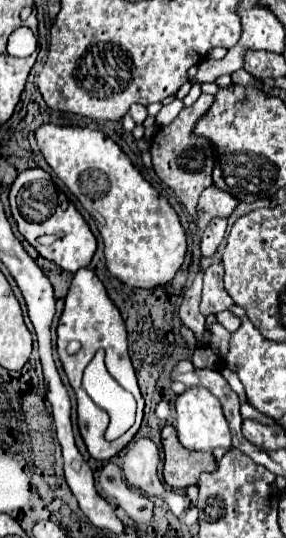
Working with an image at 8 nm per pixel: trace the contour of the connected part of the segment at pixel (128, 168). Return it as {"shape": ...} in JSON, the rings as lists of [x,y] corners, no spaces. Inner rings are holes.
{"shape":[[[42,123],[36,129],[36,141],[54,173],[94,217],[104,239],[106,267],[110,275],[128,287],[140,289],[154,289],[170,283],[184,261],[184,229],[170,203],[160,197],[138,169],[134,169],[124,151],[110,137],[104,139],[104,133],[76,125]],[[100,175],[106,175],[110,183],[108,191],[104,191]]]}

